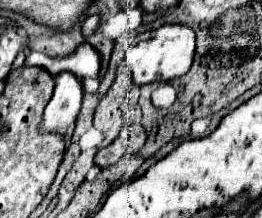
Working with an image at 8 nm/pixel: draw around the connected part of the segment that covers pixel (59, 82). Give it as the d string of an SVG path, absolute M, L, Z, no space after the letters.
M68 73L56 75L54 81L56 81L54 95L44 109L40 131L60 135L62 139L68 141L82 109L84 89L82 83Z

